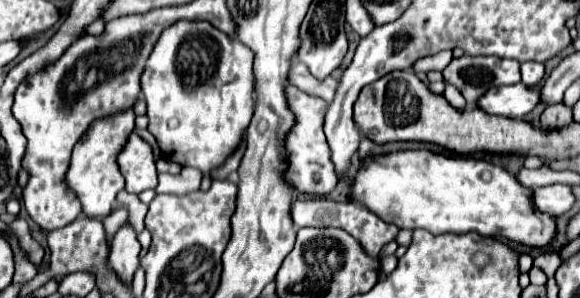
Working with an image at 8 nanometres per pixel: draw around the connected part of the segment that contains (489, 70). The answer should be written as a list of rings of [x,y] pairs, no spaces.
[[[463,55],[453,59],[445,71],[443,79],[457,87],[469,105],[491,87],[515,85],[521,81],[519,63],[513,59],[493,57],[493,55]]]

